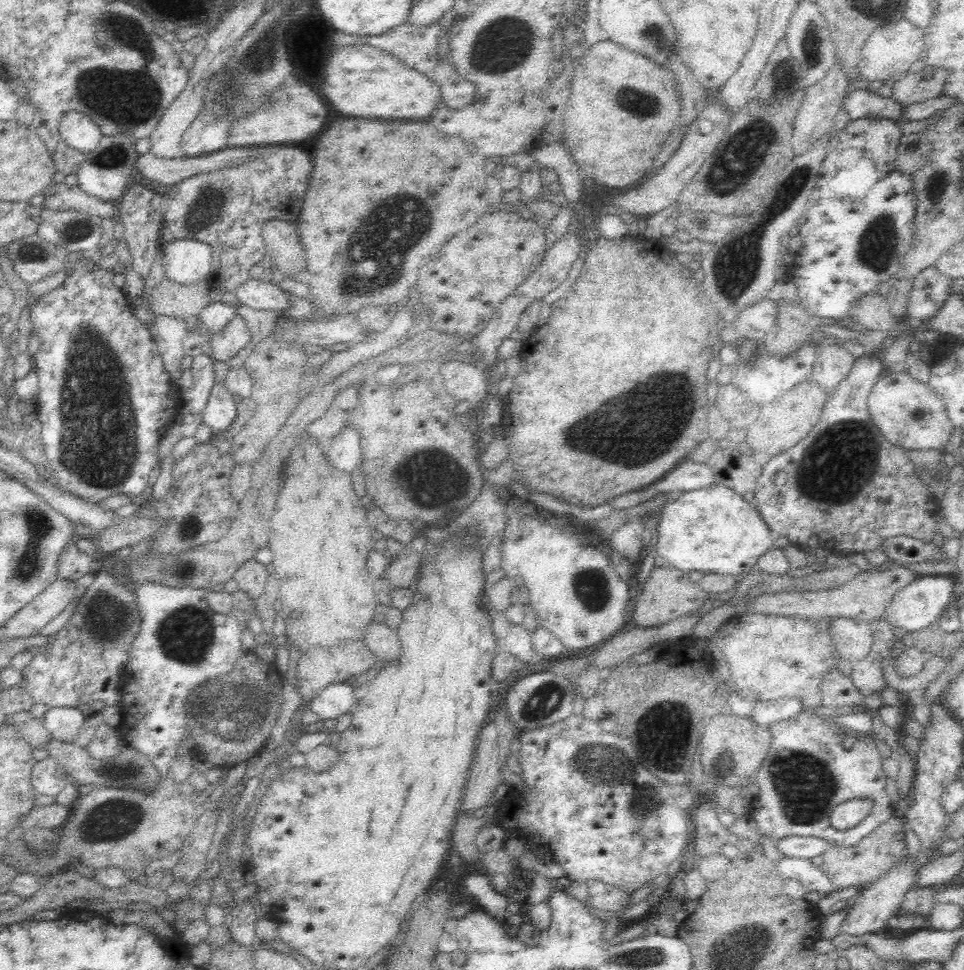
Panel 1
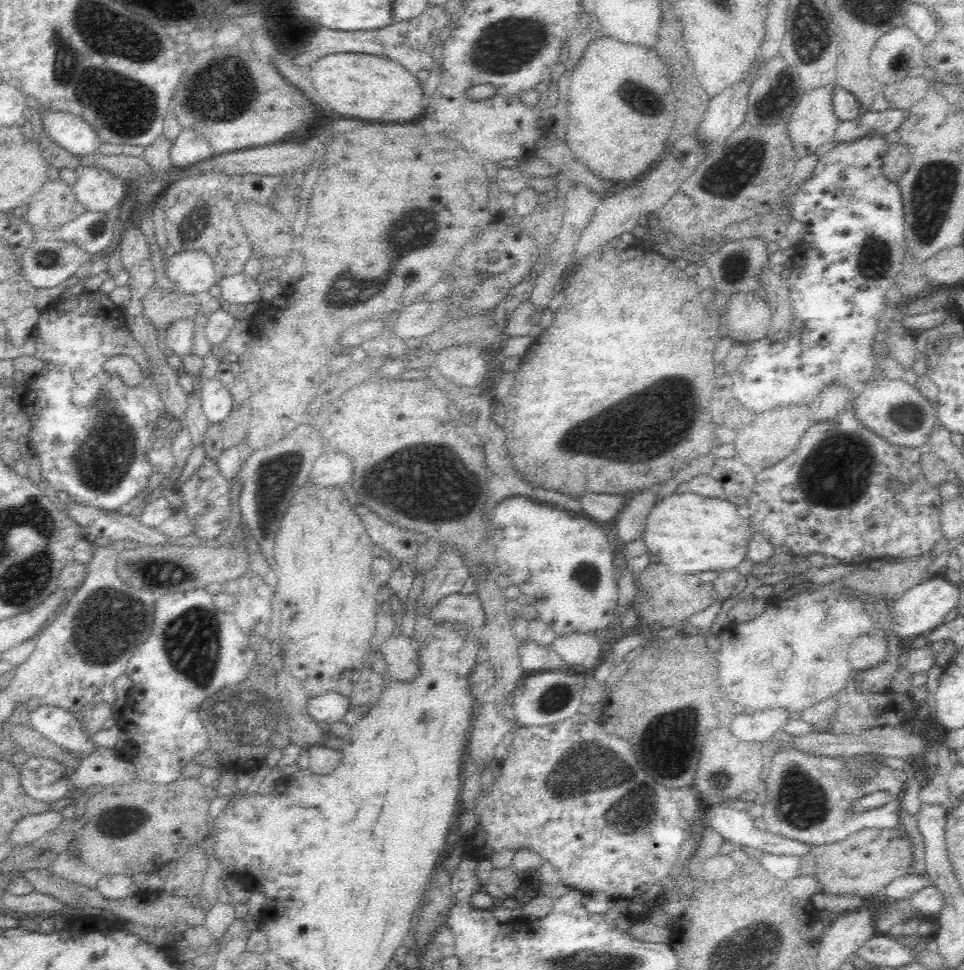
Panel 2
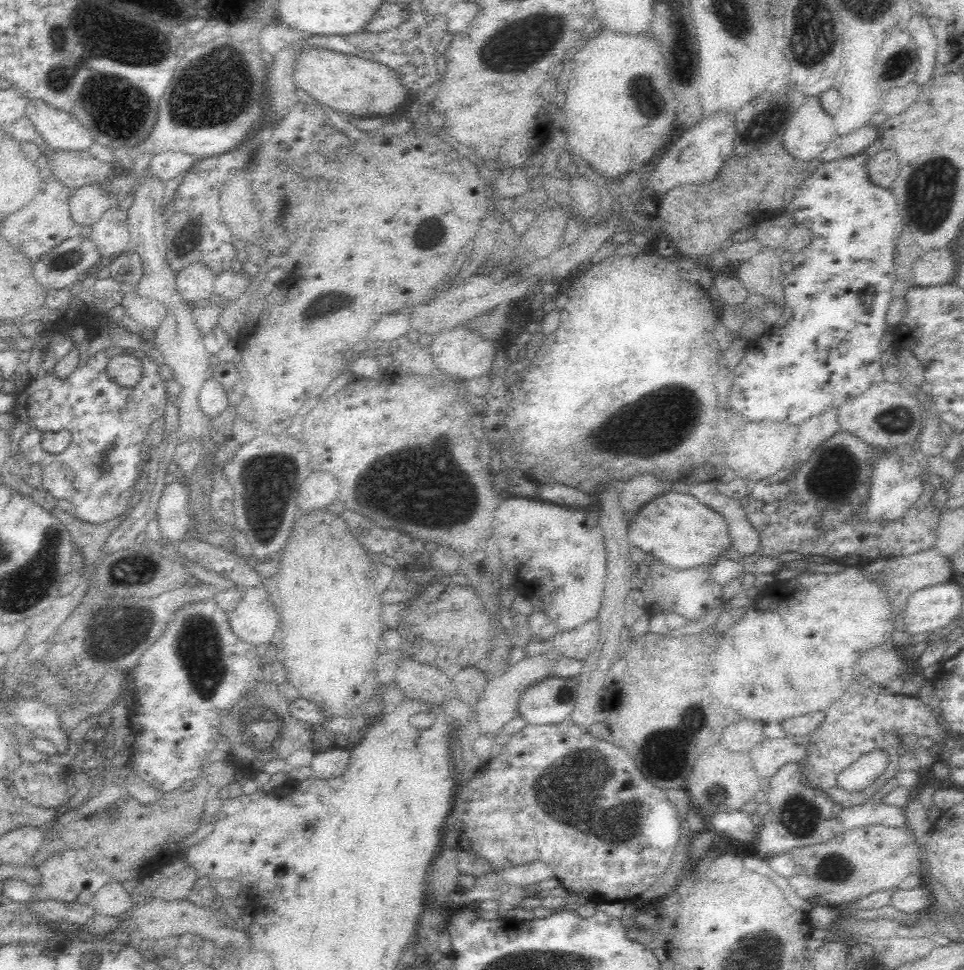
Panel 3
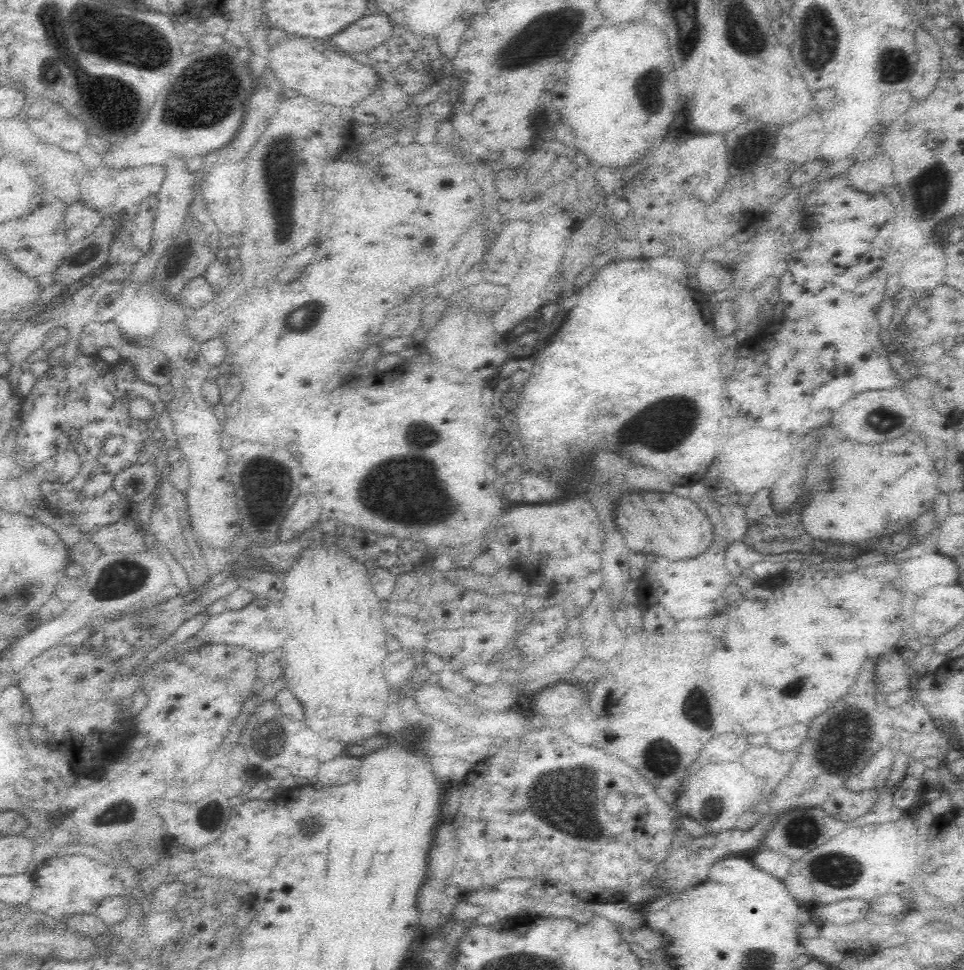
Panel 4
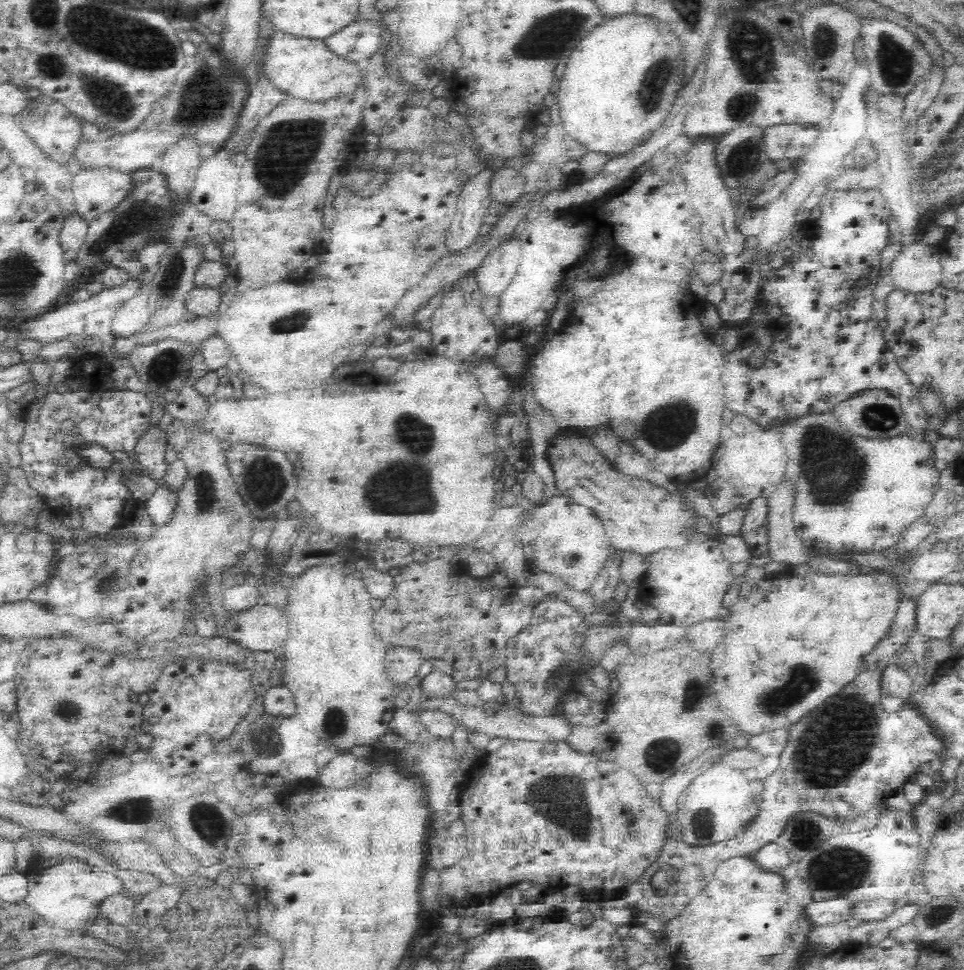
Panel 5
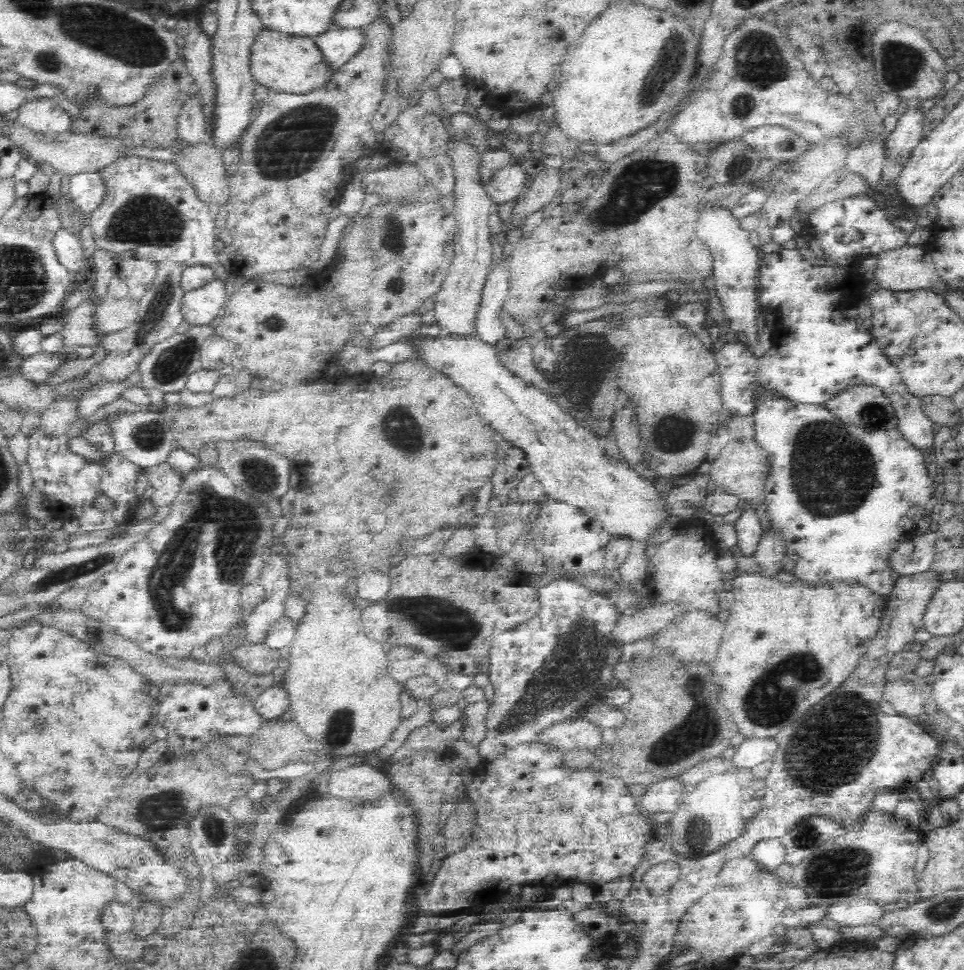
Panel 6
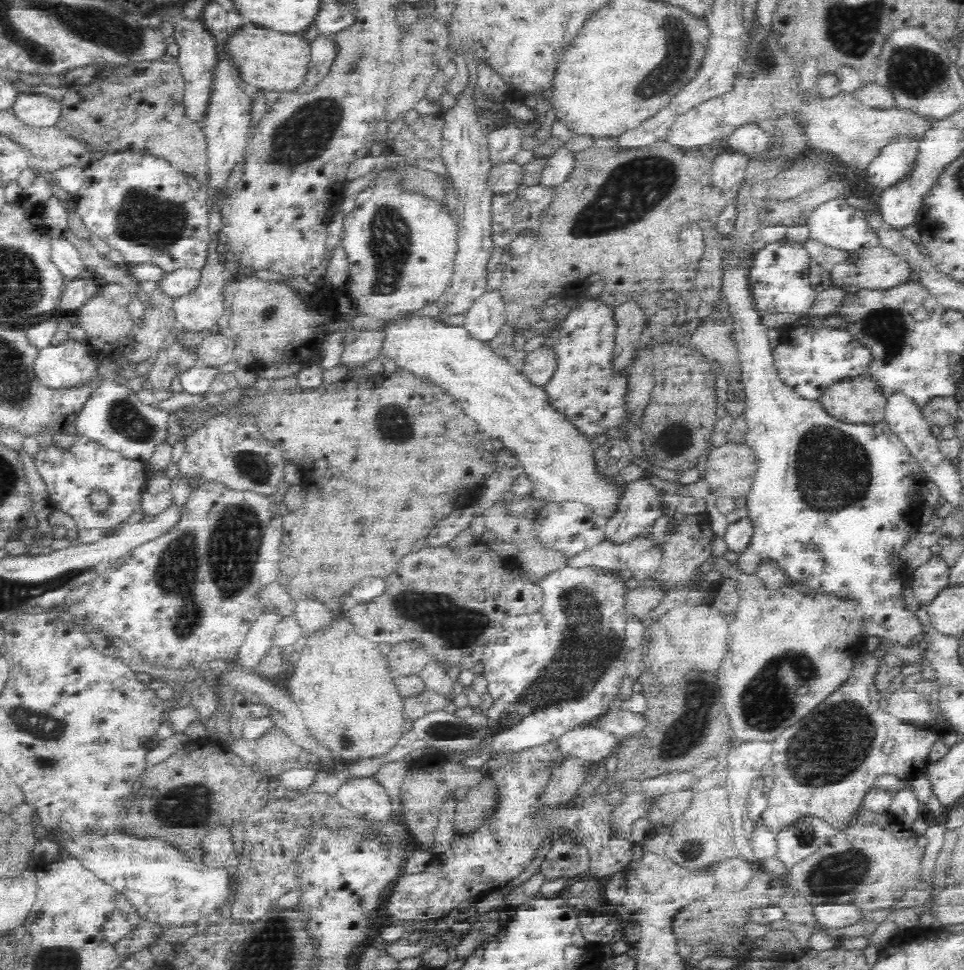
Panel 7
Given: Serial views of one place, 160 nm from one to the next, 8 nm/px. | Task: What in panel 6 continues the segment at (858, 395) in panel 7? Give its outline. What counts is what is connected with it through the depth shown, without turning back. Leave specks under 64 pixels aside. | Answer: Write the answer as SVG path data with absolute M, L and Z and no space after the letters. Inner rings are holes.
M856 386L852 389L847 389L834 398L832 402L828 402L826 408L846 424L856 425L856 428L865 430L869 433L888 432L888 430L898 429L898 416L896 410L892 406L892 401L885 396L885 393L876 386Z

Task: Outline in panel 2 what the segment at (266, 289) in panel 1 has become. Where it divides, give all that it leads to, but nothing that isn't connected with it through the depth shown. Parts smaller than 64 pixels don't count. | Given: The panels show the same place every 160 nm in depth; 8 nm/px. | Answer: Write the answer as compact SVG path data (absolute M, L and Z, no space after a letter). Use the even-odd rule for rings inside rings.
M243 272L226 276L218 282L218 286L225 303L246 305L261 301L260 286L252 277L246 276Z

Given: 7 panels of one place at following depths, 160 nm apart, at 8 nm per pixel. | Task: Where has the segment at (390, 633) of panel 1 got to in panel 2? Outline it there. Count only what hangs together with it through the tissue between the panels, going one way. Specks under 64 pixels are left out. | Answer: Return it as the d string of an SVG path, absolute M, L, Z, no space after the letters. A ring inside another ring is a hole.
M401 634L392 636L382 643L380 651L387 663L386 674L392 680L405 683L413 681L419 675L419 651L410 638Z

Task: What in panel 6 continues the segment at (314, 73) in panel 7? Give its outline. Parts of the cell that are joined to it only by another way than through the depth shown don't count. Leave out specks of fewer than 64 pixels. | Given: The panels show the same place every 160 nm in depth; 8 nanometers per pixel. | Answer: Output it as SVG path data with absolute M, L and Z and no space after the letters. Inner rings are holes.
M334 27L316 36L315 40L324 61L337 71L367 46L368 37L363 27Z

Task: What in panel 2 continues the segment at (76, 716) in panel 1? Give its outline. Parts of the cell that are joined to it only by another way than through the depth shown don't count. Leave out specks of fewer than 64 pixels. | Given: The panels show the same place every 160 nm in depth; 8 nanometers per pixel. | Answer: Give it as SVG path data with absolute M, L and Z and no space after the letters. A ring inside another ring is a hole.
M41 704L28 712L28 726L54 744L68 750L94 754L96 745L90 740L79 720L59 706Z

